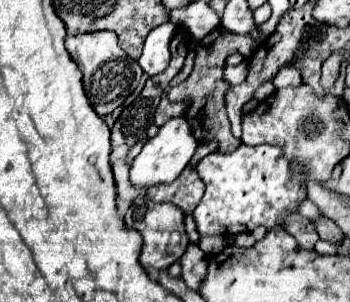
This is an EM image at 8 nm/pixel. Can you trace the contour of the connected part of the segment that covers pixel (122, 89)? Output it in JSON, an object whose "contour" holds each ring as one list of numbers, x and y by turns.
{"contour":[[98,31,98,33,84,33,78,37,68,35,66,49,72,55,72,61,78,65,78,69,84,75,84,91,88,95,88,101,92,103,94,111,102,117,112,113,116,107,120,107,126,101,126,97,140,83,142,69,134,59,130,59,130,57,126,57,126,53,122,53,116,33]]}

